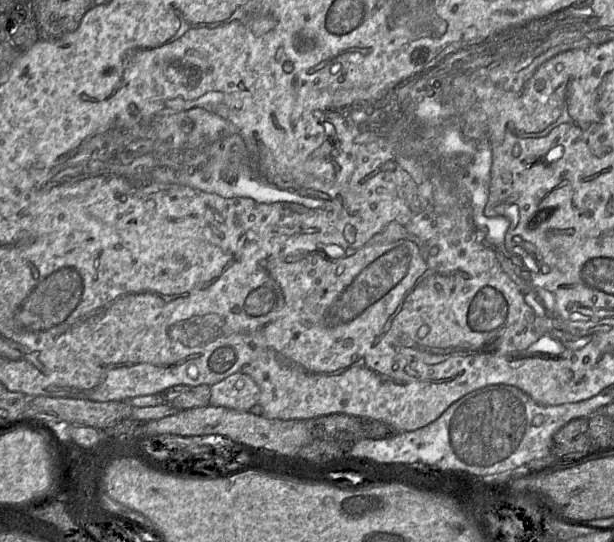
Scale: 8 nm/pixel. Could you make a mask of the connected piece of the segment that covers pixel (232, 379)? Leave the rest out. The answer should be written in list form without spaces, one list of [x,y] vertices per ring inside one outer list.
[[[236,372],[210,386],[210,405],[249,411],[259,403],[260,389],[247,374]]]

